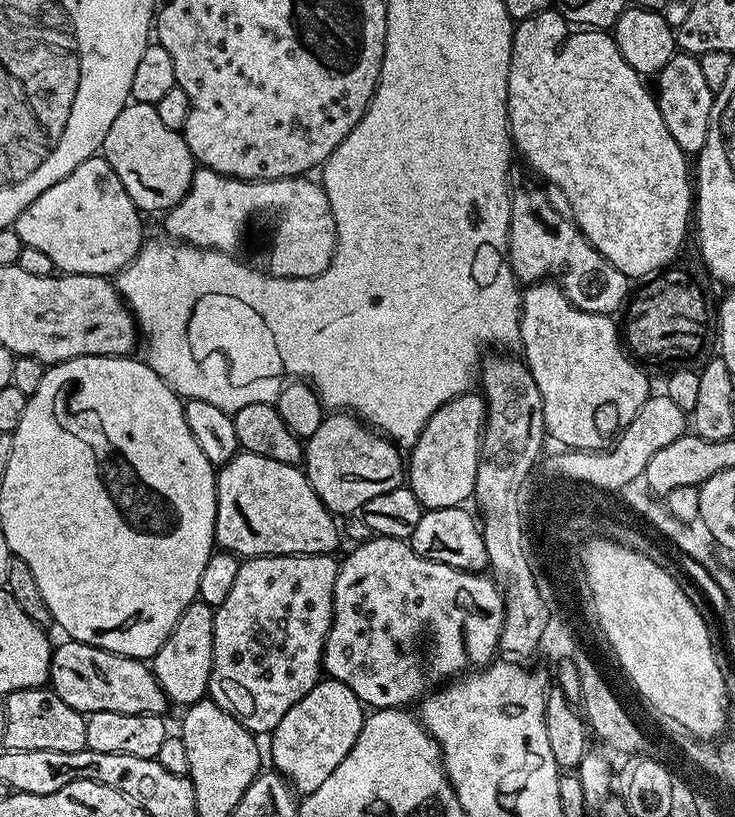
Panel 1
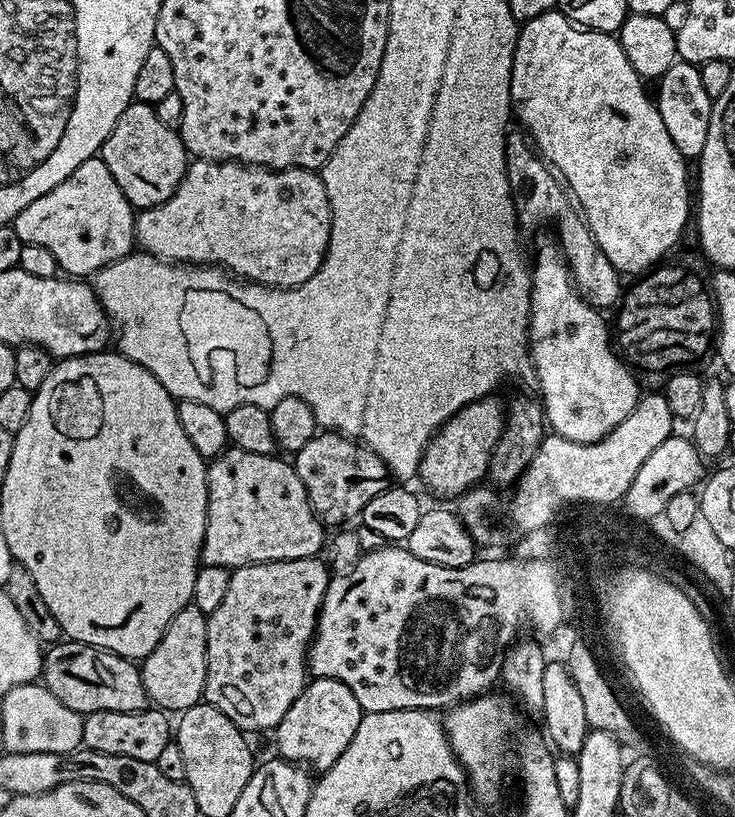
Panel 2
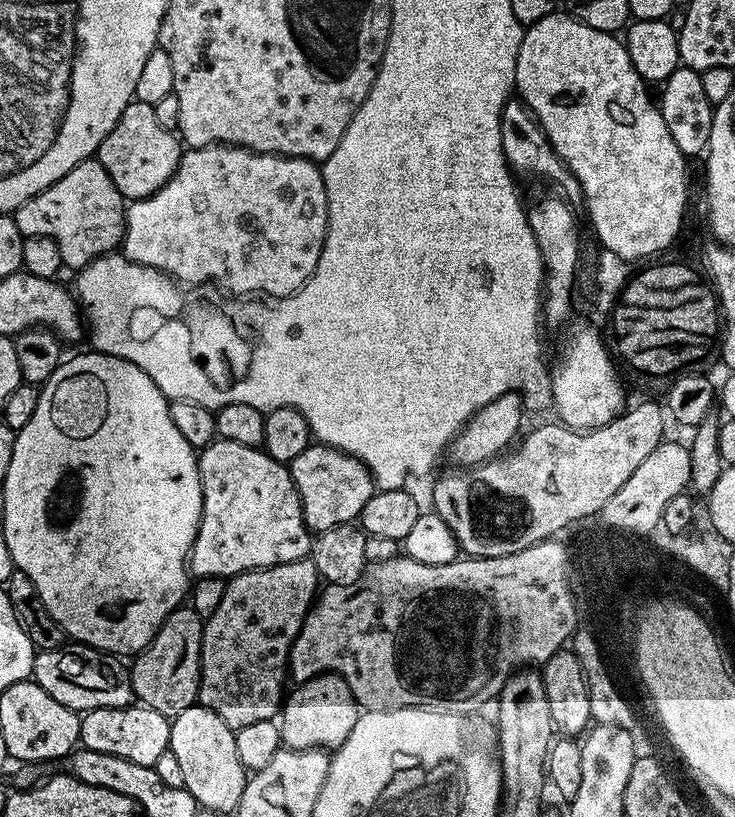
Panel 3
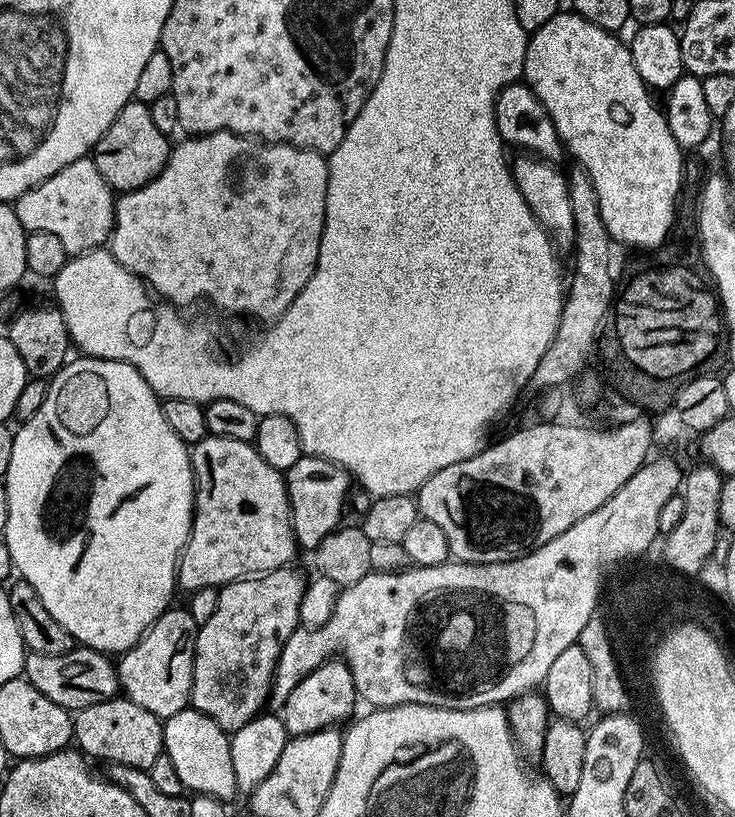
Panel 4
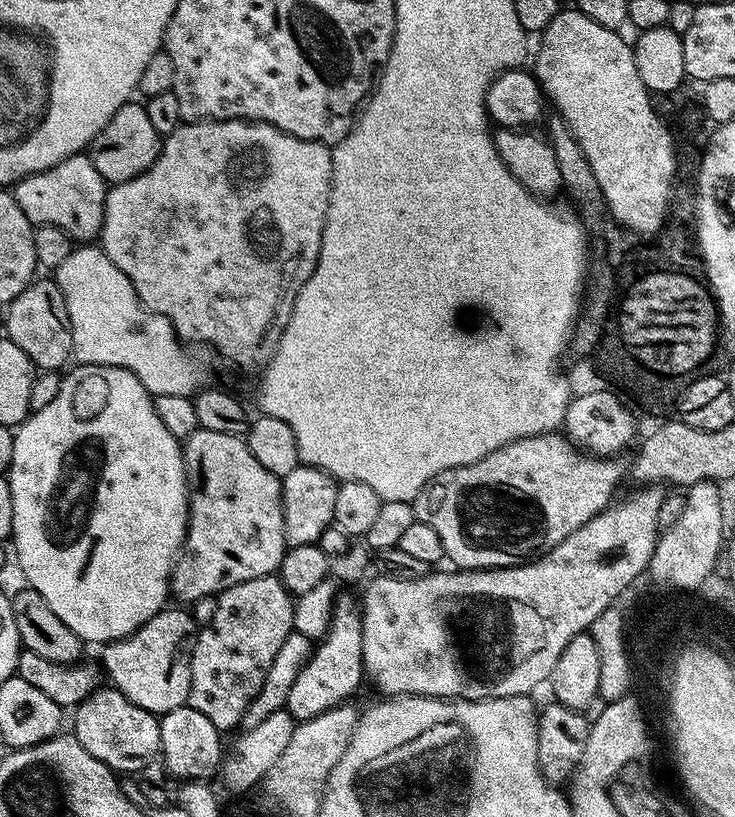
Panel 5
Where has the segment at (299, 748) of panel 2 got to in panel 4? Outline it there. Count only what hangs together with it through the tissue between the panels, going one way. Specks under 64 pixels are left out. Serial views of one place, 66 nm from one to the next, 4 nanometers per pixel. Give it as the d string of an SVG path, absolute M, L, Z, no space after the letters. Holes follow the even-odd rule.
M339 658L325 660L318 670L306 674L294 690L290 690L290 698L286 698L282 709L282 719L289 737L314 734L323 728L340 726L340 723L355 710L358 705L354 678L347 664Z

